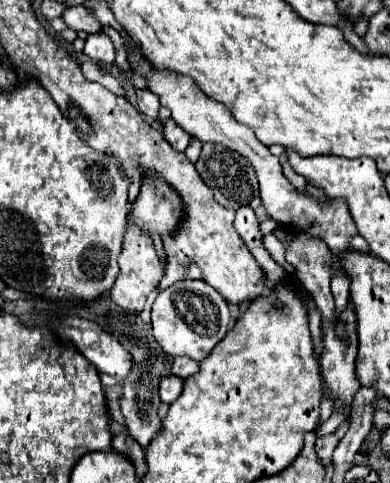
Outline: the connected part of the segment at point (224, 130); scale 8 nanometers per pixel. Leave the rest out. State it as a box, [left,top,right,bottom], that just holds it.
[147,69,357,257]

